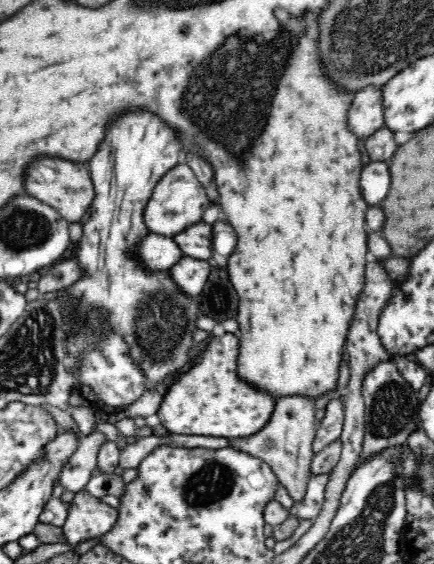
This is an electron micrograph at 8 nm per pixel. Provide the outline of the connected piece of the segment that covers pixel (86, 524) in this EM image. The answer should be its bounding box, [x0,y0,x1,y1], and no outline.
[62,490,119,545]

